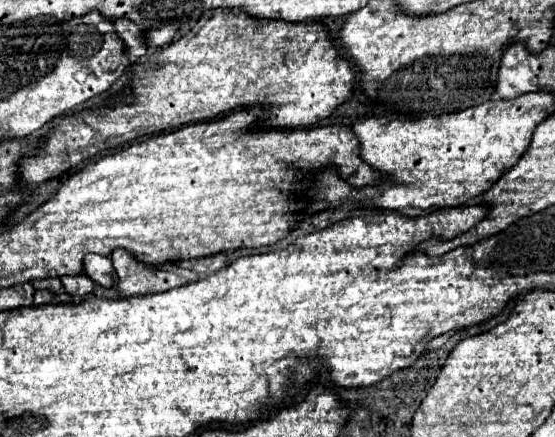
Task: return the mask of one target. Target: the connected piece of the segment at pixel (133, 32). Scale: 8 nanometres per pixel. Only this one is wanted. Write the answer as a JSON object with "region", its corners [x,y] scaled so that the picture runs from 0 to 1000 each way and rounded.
{"region":[[[207,43],[204,57],[207,57],[211,85],[222,98],[229,98],[229,112],[232,112],[236,130],[250,135],[250,130],[258,130],[265,121],[265,108],[258,103],[258,66],[250,57],[243,57],[232,43]]]}

